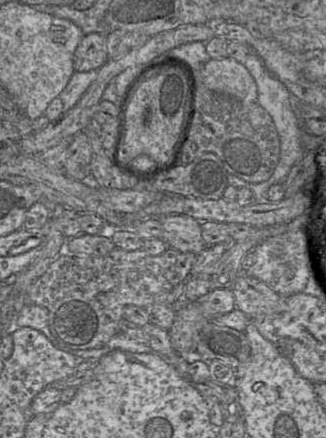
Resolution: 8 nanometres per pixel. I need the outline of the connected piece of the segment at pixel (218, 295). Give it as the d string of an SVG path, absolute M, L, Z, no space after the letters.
M231 289L211 290L196 301L189 302L179 310L172 327L168 330L174 351L187 356L189 365L200 356L195 353L198 335L205 325L219 315L227 314L236 308Z

